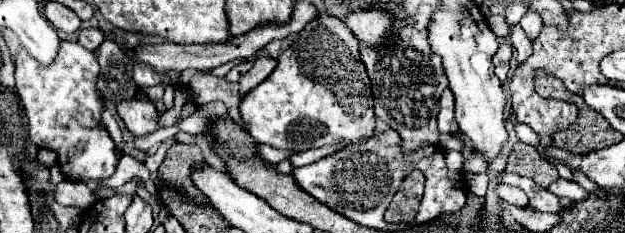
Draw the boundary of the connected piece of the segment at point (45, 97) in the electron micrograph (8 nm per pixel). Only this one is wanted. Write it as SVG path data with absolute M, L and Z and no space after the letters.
M62 41L58 55L50 67L42 67L24 47L18 49L16 57L16 89L24 103L24 111L28 117L28 135L32 143L40 149L50 149L58 155L58 167L62 169L68 181L84 181L84 179L108 179L116 171L116 147L106 127L102 125L102 109L104 101L96 93L98 79L98 61L92 51L82 49L76 41Z

